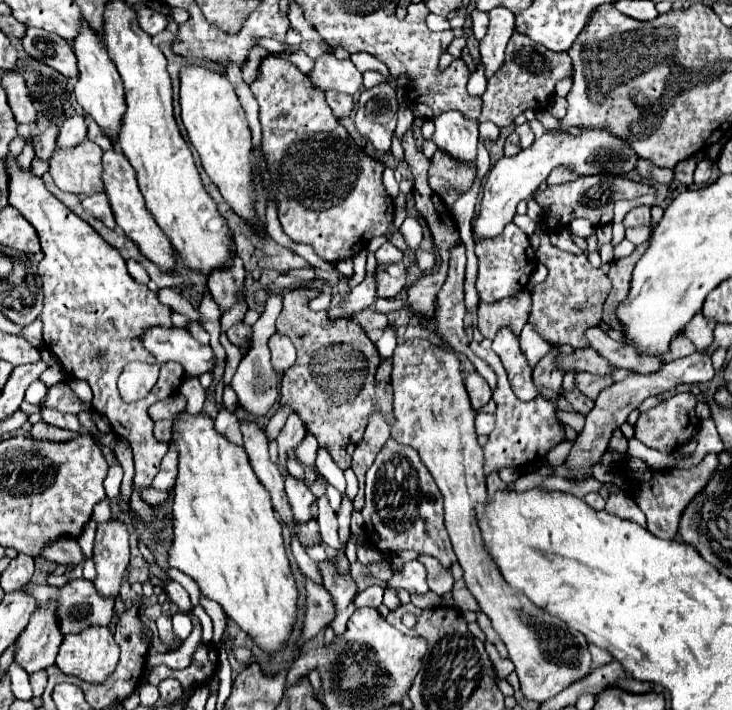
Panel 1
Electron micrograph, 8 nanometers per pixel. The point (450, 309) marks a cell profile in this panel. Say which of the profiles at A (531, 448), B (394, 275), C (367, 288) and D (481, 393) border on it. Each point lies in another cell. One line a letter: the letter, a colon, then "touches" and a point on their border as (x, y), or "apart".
A: touches (487, 363)
B: apart
C: apart
D: touches (483, 377)

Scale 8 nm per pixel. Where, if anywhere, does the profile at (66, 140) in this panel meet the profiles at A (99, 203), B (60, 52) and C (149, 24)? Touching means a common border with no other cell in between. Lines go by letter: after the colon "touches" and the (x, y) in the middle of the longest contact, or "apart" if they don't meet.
A: apart
B: apart
C: apart

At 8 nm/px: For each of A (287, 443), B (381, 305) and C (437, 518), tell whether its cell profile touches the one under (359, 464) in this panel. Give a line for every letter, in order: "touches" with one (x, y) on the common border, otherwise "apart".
A: apart
B: apart
C: touches (367, 472)

